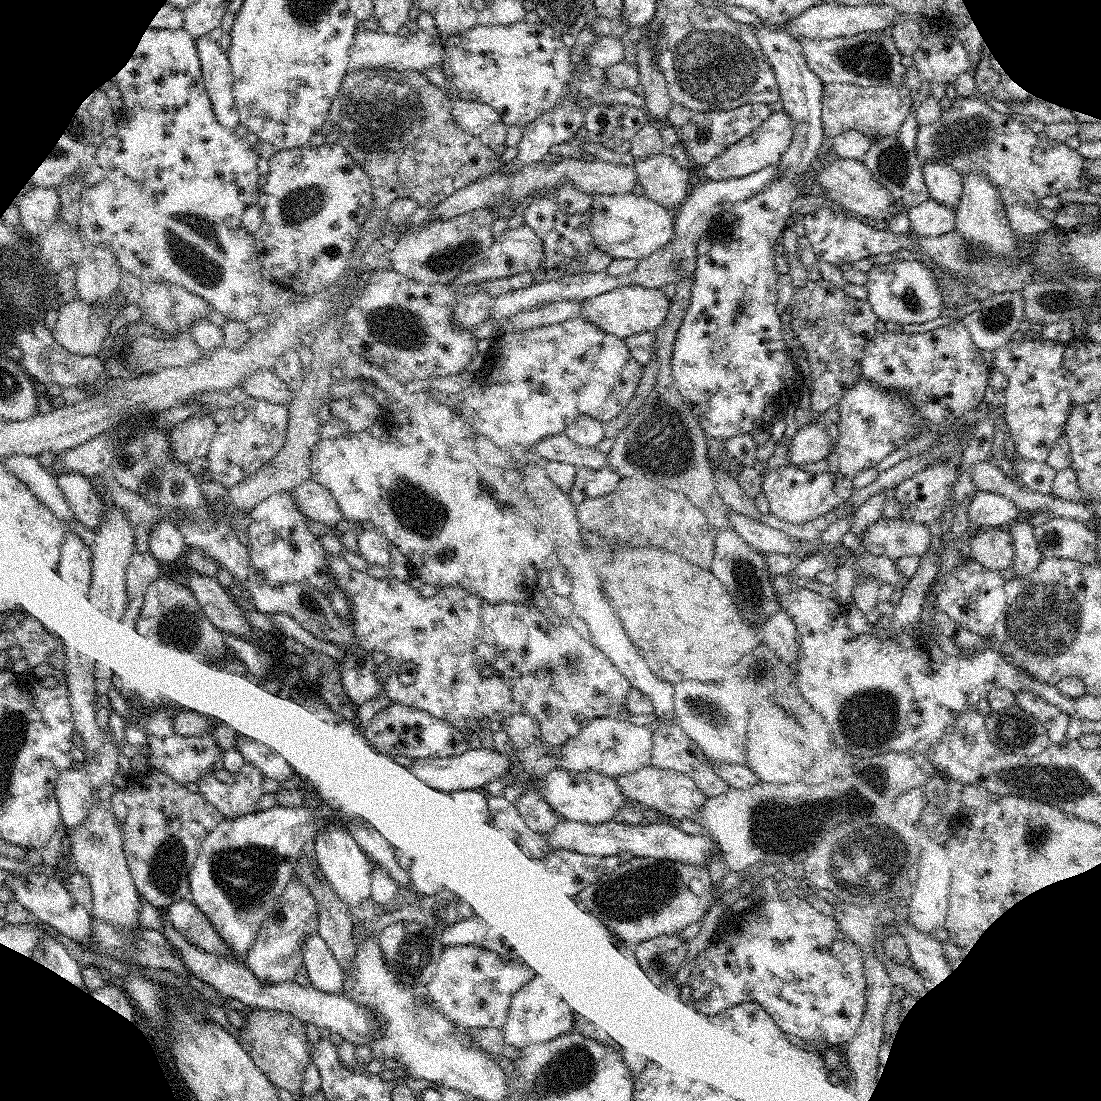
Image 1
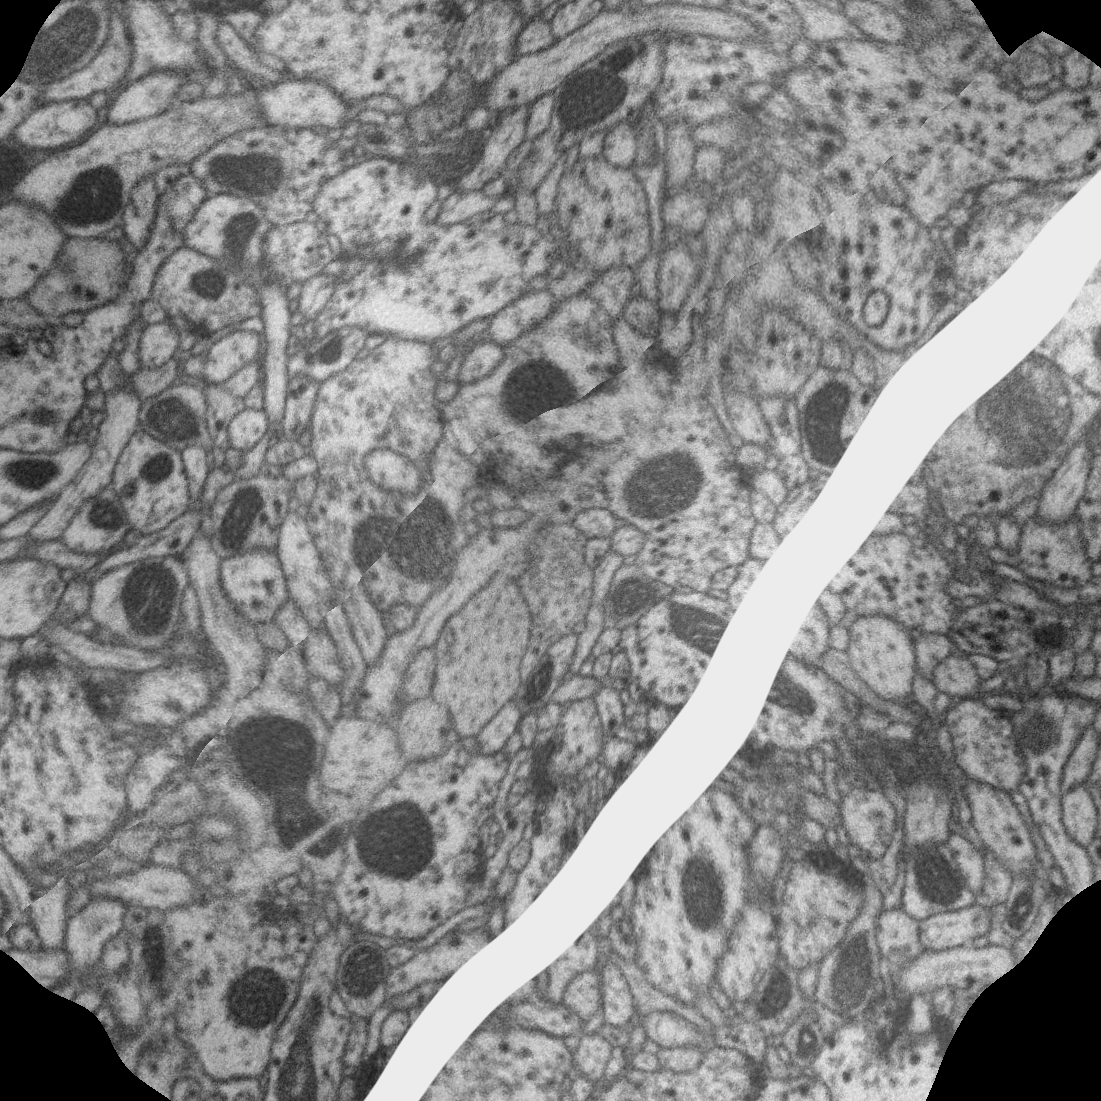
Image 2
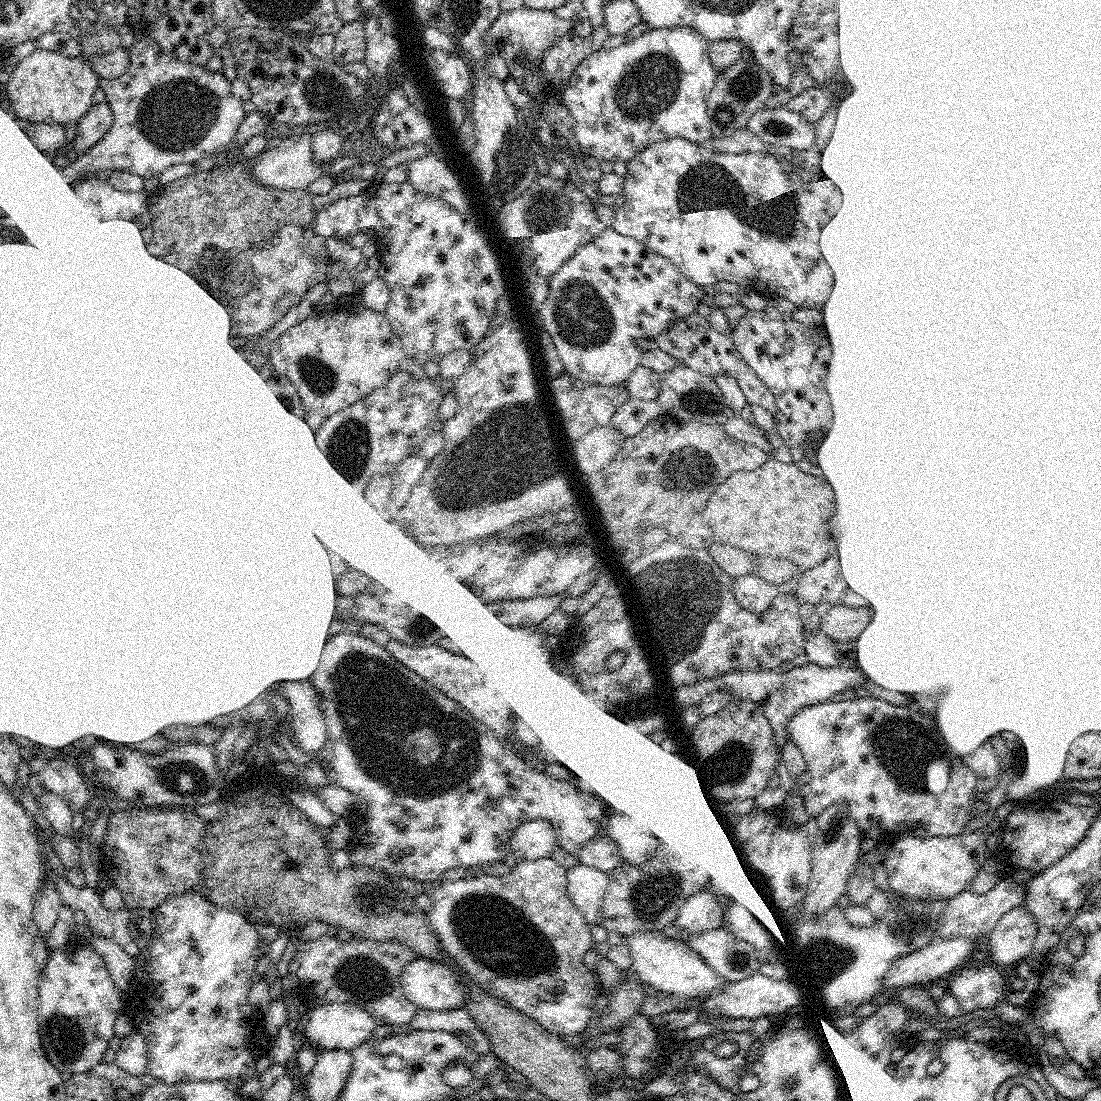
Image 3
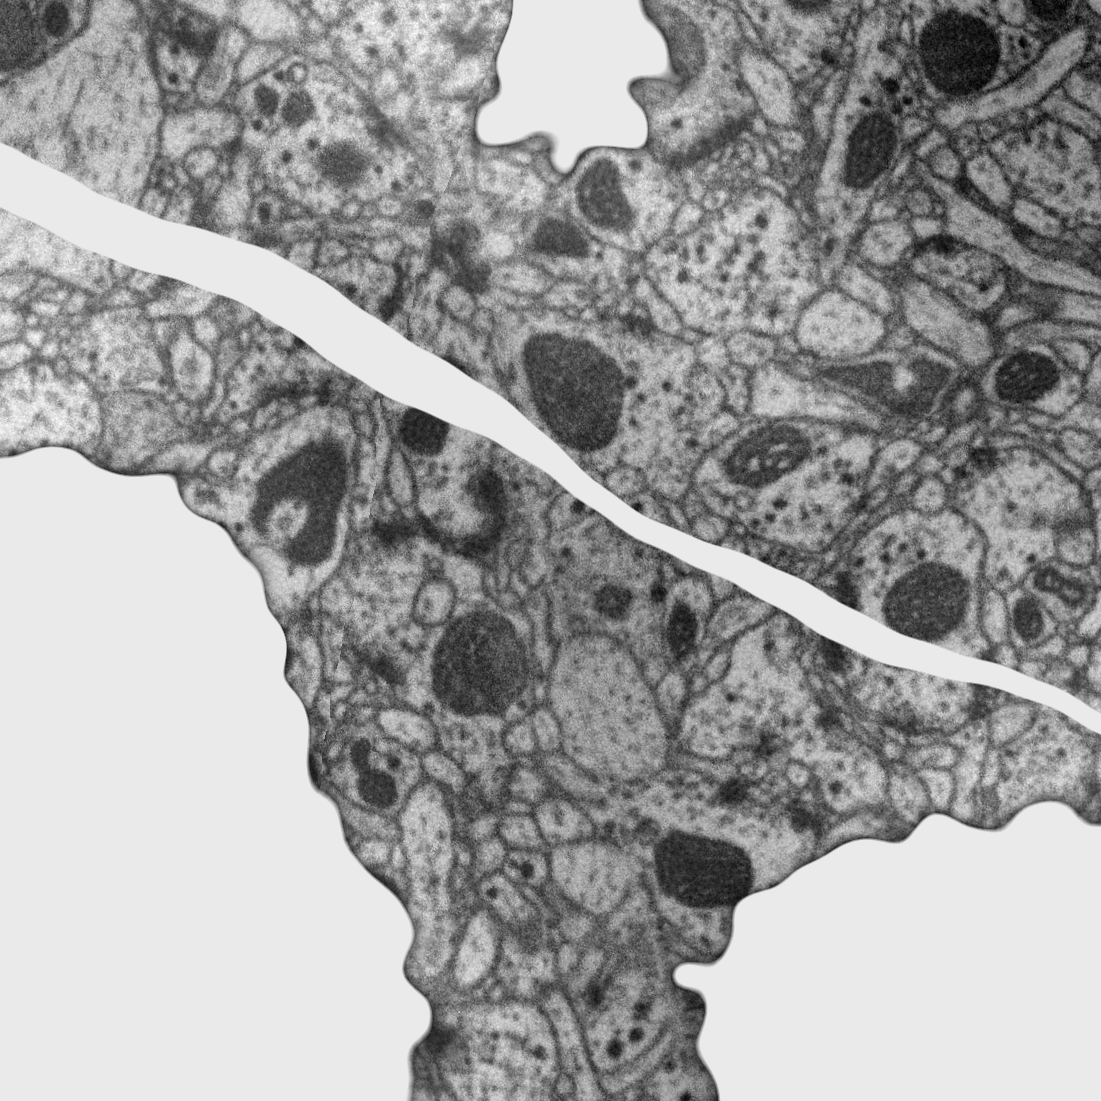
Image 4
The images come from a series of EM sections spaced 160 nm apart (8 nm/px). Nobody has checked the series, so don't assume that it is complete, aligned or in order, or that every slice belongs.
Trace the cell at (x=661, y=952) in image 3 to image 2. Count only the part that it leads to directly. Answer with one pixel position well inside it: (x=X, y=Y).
(x=226, y=357)

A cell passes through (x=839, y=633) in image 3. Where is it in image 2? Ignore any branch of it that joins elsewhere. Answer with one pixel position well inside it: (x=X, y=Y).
(x=322, y=664)

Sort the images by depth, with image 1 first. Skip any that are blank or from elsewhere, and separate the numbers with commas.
1, 2, 4, 3

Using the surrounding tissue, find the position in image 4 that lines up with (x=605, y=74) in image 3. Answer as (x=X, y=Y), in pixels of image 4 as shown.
(x=1038, y=457)

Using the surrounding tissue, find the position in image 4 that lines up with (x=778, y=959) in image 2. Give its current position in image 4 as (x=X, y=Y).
(x=1004, y=576)

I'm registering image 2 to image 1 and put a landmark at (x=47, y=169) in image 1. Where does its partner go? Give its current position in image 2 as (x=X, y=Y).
(x=937, y=35)

